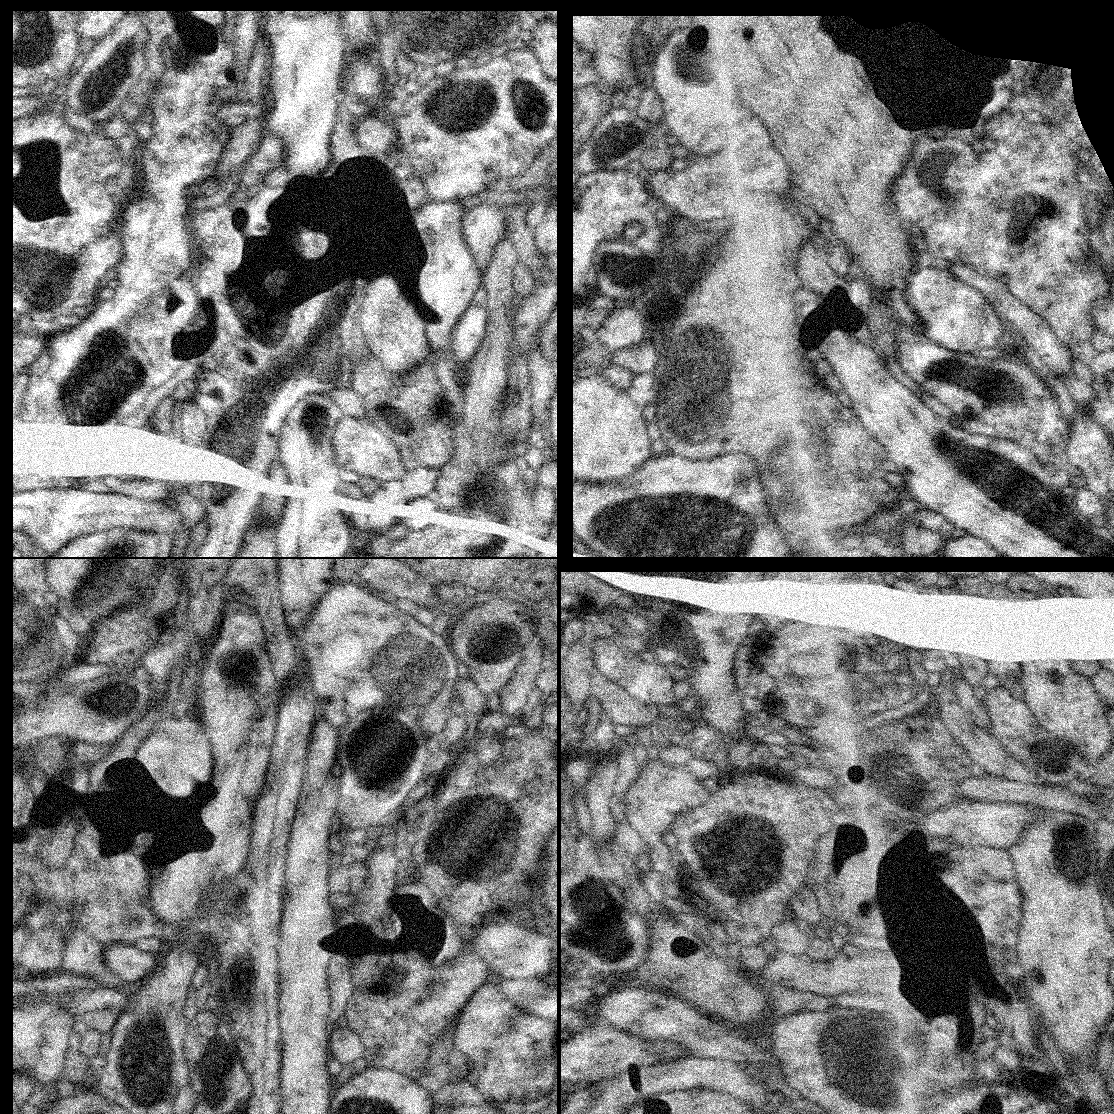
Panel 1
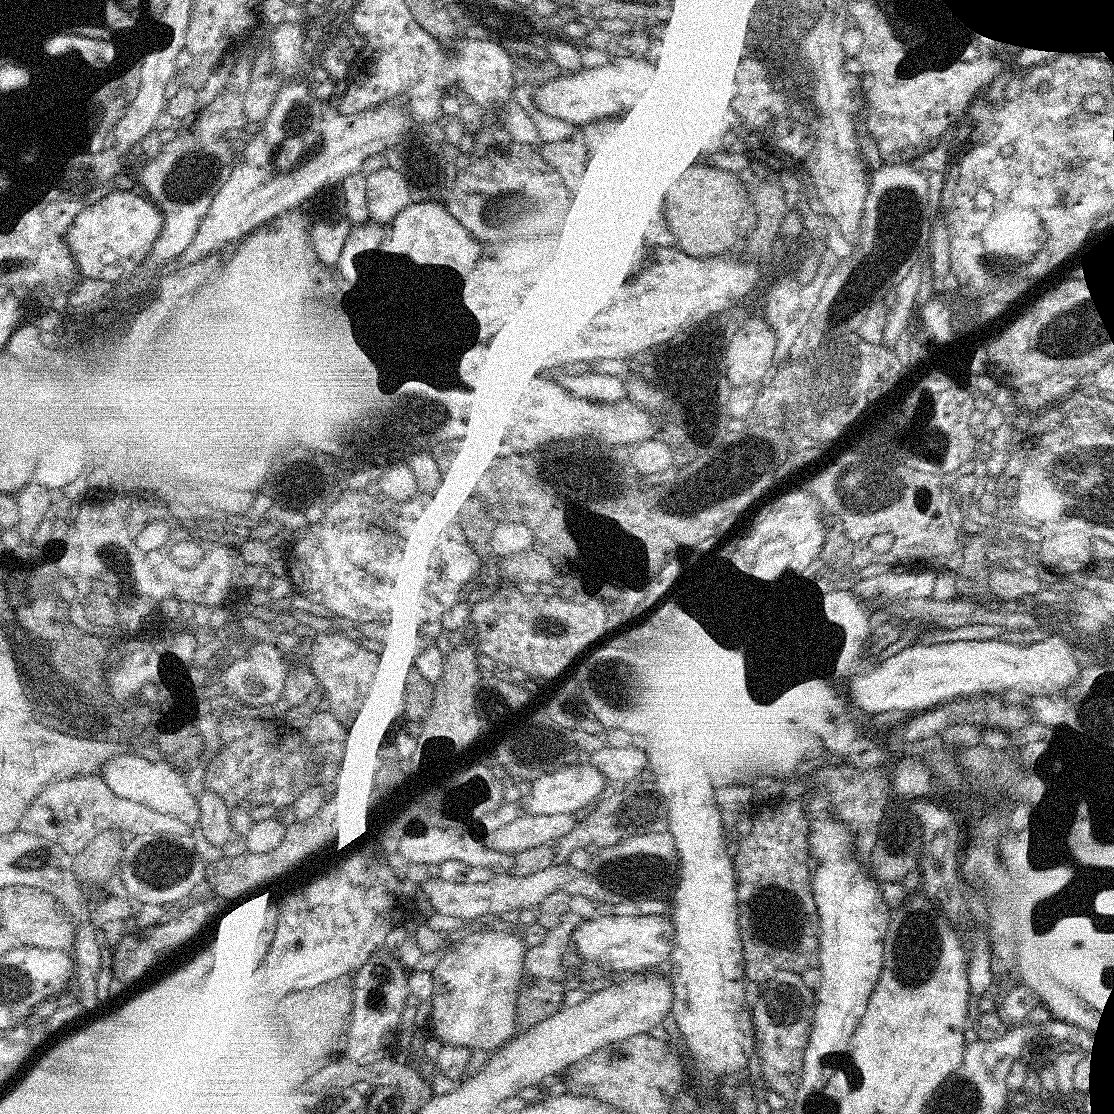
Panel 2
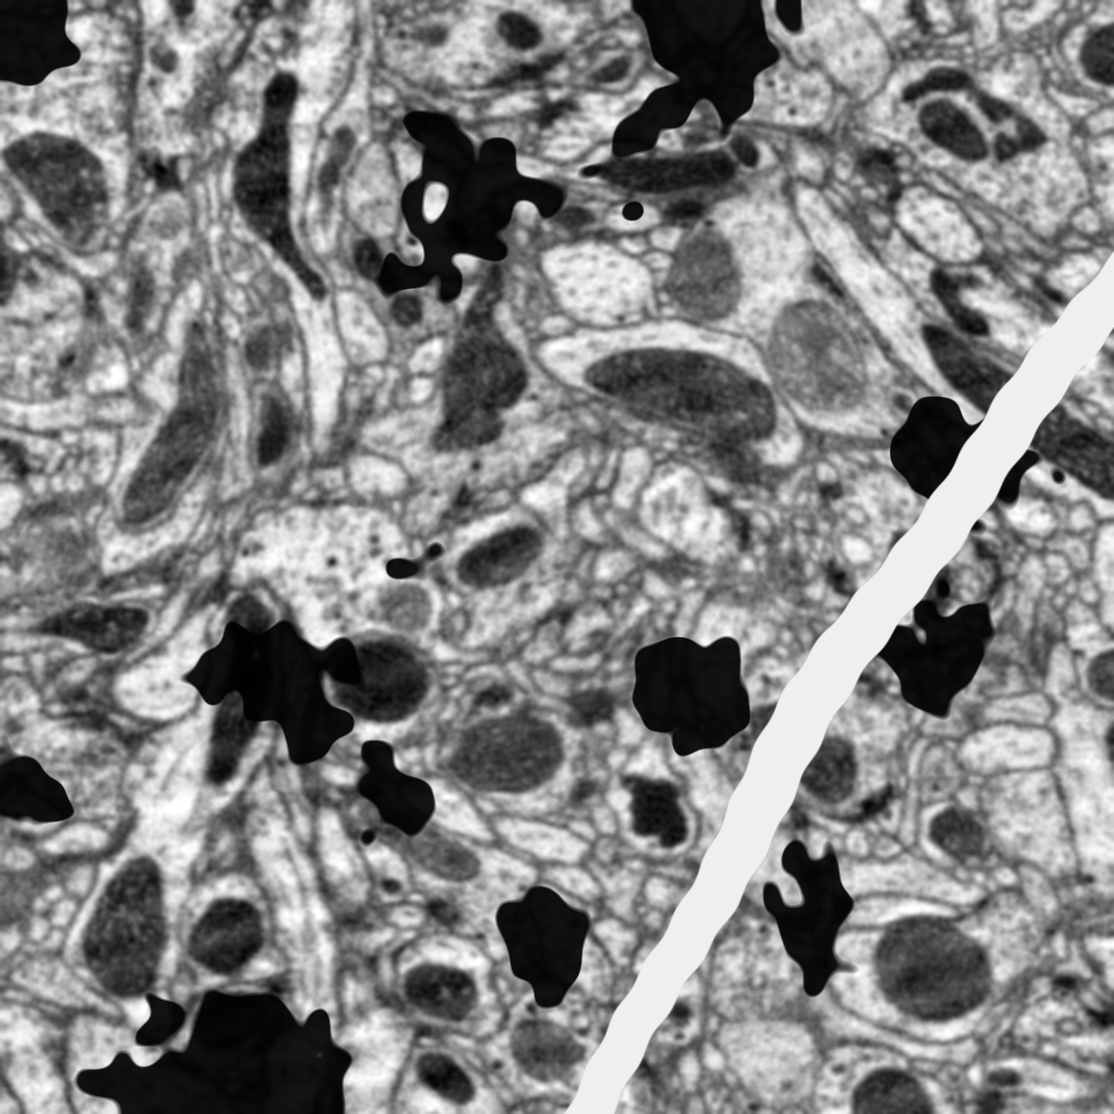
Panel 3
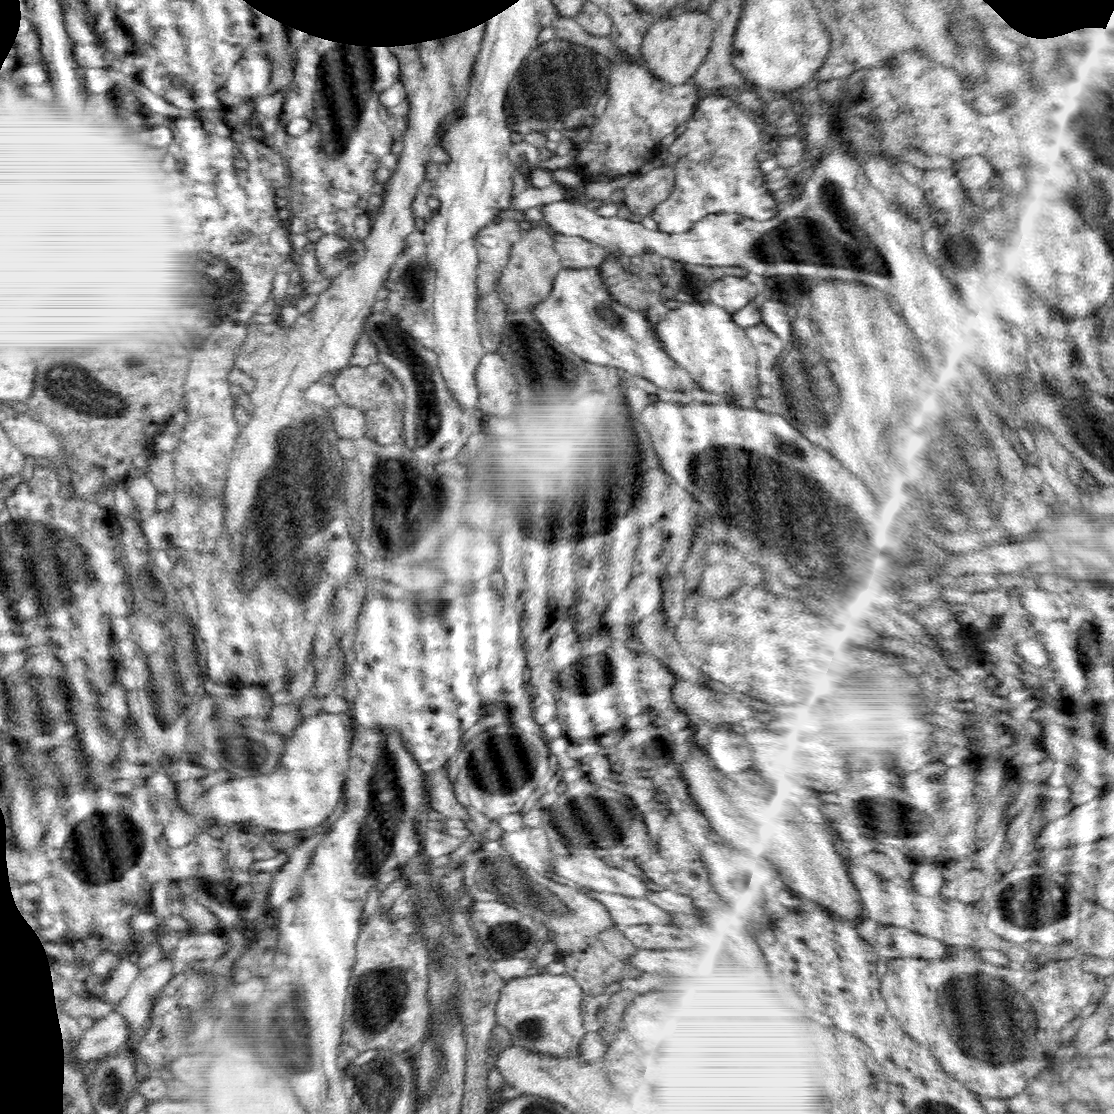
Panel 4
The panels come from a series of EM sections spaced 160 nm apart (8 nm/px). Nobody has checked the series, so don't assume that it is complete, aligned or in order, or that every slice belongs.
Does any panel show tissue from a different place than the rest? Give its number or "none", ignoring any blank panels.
none

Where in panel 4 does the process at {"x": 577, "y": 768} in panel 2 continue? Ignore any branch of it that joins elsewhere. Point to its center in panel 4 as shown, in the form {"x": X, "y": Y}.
{"x": 589, "y": 872}

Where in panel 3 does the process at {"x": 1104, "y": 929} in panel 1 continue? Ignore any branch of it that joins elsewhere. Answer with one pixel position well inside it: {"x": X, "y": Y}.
{"x": 1107, "y": 755}

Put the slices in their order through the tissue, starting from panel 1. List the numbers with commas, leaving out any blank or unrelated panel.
1, 3, 4, 2

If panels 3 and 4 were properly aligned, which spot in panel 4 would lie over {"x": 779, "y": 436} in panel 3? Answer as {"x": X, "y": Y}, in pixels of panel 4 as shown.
{"x": 908, "y": 551}

